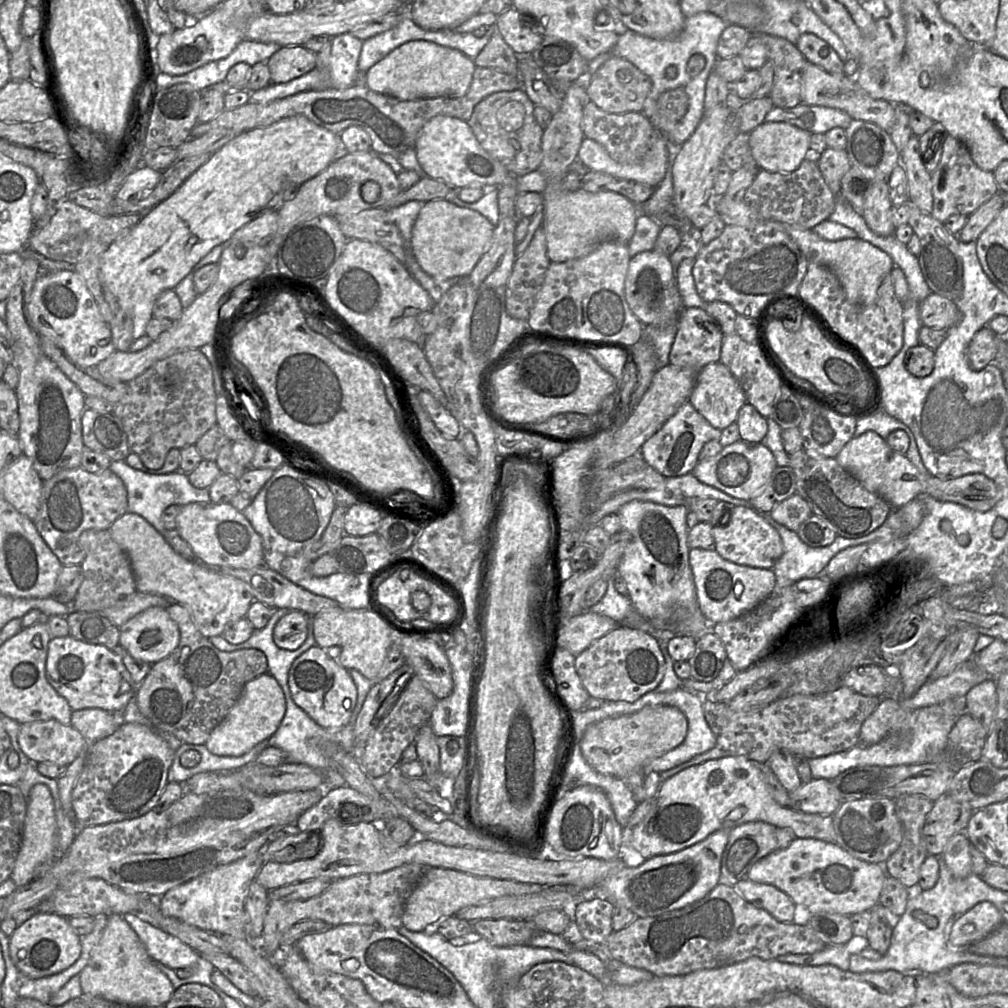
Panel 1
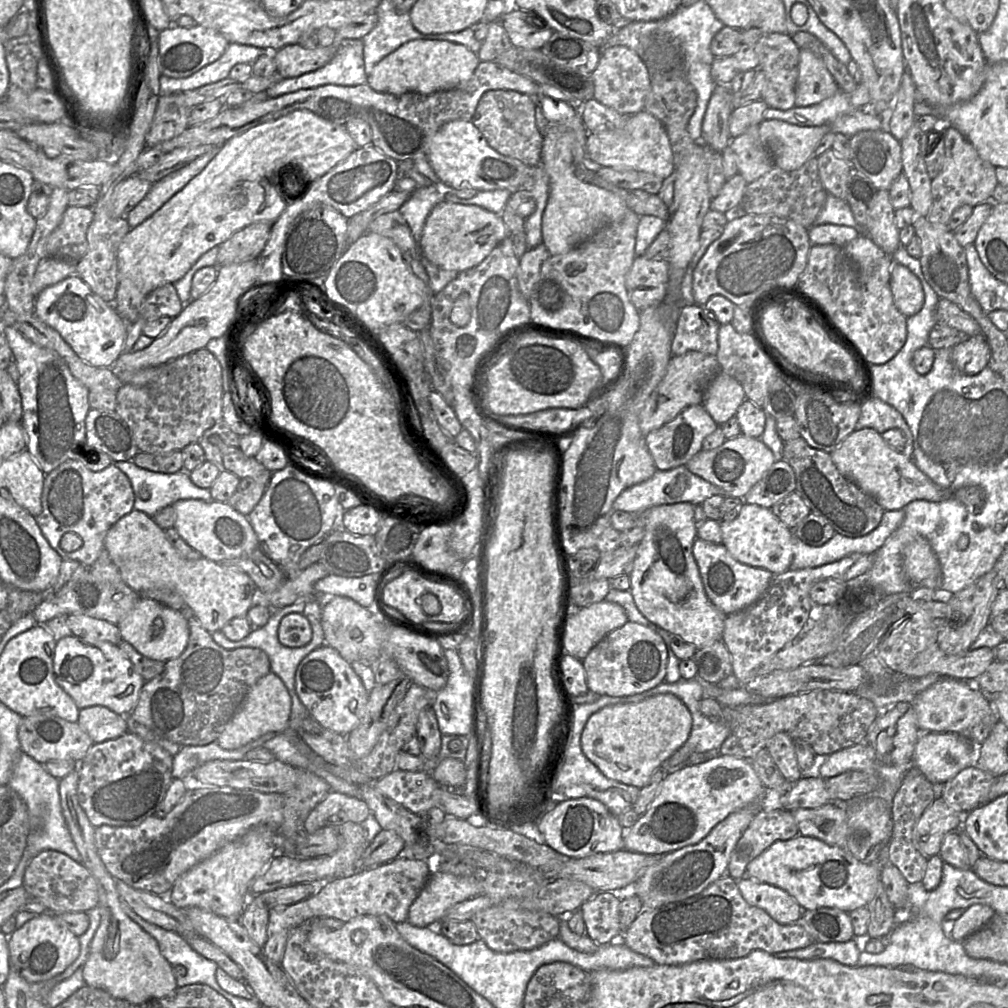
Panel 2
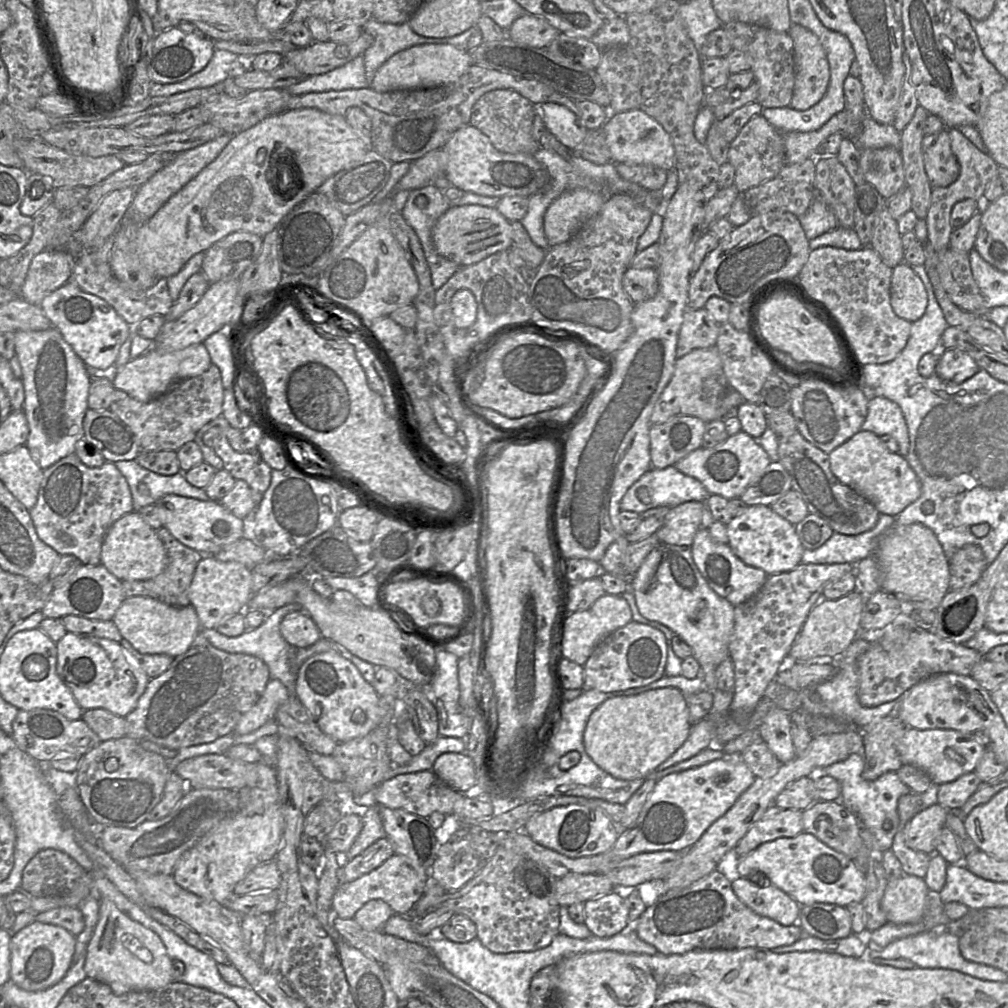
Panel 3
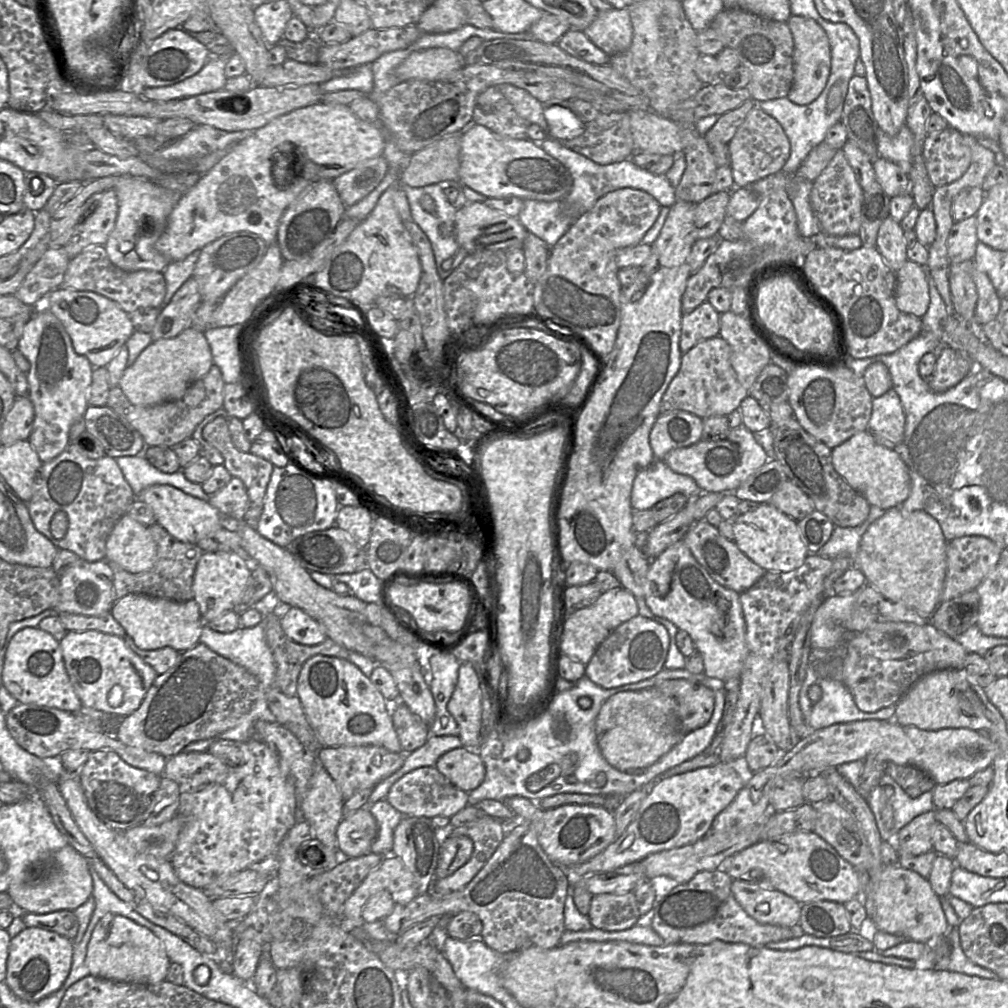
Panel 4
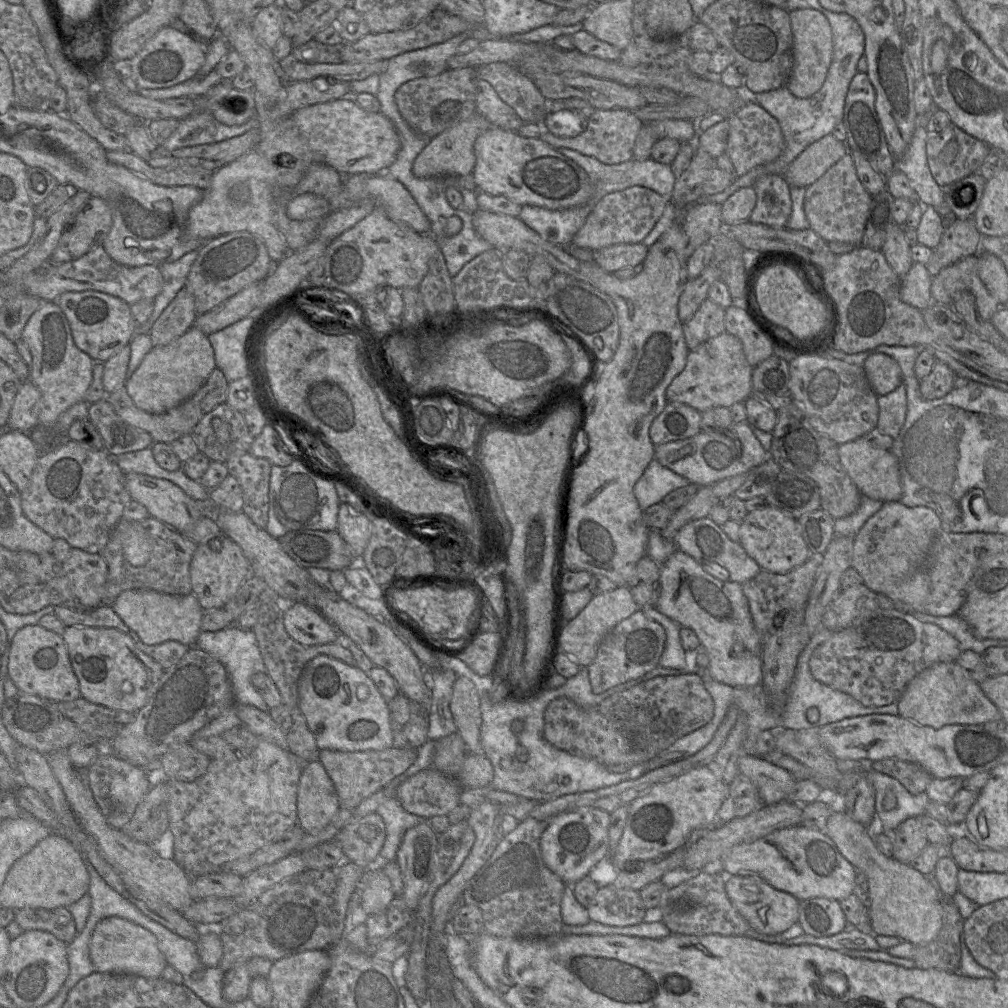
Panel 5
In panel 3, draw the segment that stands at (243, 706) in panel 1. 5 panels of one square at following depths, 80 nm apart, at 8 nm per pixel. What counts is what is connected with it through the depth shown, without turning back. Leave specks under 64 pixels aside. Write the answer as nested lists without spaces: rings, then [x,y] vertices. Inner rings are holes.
[[[270,679],[260,699],[241,716],[233,733],[248,734],[275,719],[278,708],[286,702],[289,696],[287,688],[281,681]]]

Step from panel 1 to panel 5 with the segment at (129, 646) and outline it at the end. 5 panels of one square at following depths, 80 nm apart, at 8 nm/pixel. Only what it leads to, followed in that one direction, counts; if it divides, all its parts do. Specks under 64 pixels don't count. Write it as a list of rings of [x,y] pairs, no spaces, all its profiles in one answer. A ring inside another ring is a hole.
[[[145,589],[127,590],[116,598],[112,608],[147,645],[177,641],[186,646],[195,647],[202,632],[201,622],[204,610],[193,593],[175,596]]]

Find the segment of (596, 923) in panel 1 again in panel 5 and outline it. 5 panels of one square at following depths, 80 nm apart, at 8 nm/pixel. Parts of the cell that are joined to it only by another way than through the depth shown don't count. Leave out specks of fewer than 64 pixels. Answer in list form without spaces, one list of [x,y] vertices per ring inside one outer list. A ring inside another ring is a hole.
[[[613,884],[599,887],[588,908],[590,921],[609,926],[631,926],[643,921],[646,907],[640,892],[629,888],[617,888]]]

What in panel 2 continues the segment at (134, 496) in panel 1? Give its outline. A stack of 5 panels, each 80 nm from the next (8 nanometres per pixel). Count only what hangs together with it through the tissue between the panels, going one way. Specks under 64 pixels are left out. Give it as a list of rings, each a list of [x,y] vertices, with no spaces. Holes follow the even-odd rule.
[[[113,461],[129,479],[134,493],[133,509],[154,517],[156,513],[176,501],[201,499],[212,501],[210,490],[196,486],[184,469],[175,473],[159,473],[138,467],[133,461]],[[141,486],[147,486],[150,497],[142,500],[139,495]]]

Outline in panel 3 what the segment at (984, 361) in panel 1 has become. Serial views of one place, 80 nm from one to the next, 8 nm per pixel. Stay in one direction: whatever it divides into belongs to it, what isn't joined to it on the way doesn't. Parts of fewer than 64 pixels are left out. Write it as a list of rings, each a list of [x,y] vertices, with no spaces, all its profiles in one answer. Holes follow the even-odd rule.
[[[951,348],[938,359],[935,373],[945,382],[960,384],[979,370],[977,362],[967,352]]]

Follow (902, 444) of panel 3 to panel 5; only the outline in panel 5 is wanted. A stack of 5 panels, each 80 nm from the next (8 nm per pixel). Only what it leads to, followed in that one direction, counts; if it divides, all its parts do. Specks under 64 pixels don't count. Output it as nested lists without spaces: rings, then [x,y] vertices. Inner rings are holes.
[[[904,383],[892,392],[878,396],[879,417],[876,428],[895,439],[906,419],[907,392]]]

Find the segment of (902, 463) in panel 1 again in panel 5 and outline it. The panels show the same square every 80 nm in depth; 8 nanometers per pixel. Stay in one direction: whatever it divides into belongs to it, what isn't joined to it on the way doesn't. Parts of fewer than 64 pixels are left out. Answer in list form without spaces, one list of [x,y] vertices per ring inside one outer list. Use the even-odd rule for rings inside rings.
[[[864,437],[838,446],[840,462],[857,486],[860,493],[882,502],[899,501],[903,494],[900,469],[896,456],[891,450],[876,447]]]

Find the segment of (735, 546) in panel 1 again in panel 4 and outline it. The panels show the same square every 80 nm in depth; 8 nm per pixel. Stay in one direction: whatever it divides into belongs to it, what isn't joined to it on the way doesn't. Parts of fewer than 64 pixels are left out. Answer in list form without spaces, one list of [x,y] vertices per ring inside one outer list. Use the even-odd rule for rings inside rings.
[[[763,503],[733,522],[733,542],[752,562],[766,572],[789,572],[800,567],[808,555],[797,521],[771,504]]]

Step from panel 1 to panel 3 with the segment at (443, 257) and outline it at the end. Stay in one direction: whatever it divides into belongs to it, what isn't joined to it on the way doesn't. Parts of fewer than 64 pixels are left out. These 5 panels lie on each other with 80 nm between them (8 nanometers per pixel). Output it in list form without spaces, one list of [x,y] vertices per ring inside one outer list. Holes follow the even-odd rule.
[[[469,204],[450,207],[432,229],[433,244],[439,255],[456,263],[459,267],[470,266],[512,244],[512,229],[508,221],[496,208]]]

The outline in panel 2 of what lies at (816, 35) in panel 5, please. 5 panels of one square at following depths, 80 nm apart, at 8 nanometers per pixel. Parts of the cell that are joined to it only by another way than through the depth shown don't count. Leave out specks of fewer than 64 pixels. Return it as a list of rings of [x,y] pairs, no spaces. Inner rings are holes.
[[[800,49],[795,107],[818,104],[839,90],[823,61],[808,49]]]

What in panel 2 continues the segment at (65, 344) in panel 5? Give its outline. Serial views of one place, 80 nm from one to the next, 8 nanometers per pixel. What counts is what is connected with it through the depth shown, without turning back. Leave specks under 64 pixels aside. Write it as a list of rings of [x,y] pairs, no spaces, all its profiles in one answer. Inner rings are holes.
[[[1,326],[1,330],[19,372],[17,386],[22,404],[21,425],[27,436],[26,450],[46,475],[63,462],[77,459],[79,449],[85,444],[85,418],[91,408],[88,403],[89,389],[72,375],[68,365],[55,351],[37,346],[11,326]]]

